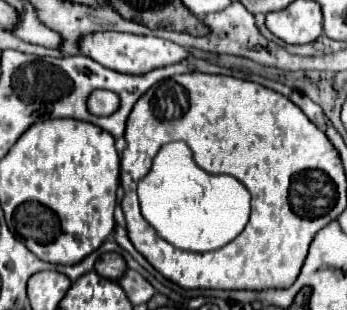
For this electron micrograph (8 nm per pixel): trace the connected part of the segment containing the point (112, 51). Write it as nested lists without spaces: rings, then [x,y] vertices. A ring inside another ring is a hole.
[[[120,32],[88,34],[80,42],[80,48],[82,48],[84,56],[90,56],[98,64],[102,64],[106,68],[112,68],[112,70],[118,70],[118,72],[126,72],[126,74],[146,74],[154,68],[164,68],[164,66],[178,64],[178,62],[182,62],[190,56],[188,48],[184,48],[180,44],[174,44],[170,40],[162,40],[162,38],[156,38],[156,36],[120,34]]]

